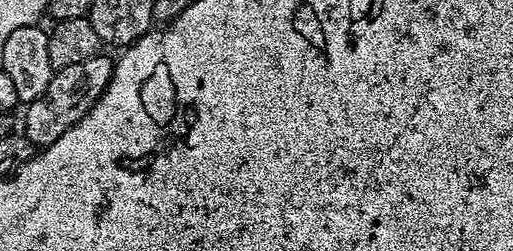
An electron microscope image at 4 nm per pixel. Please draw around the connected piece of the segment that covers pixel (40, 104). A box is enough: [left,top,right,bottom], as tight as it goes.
[23,54,114,146]

